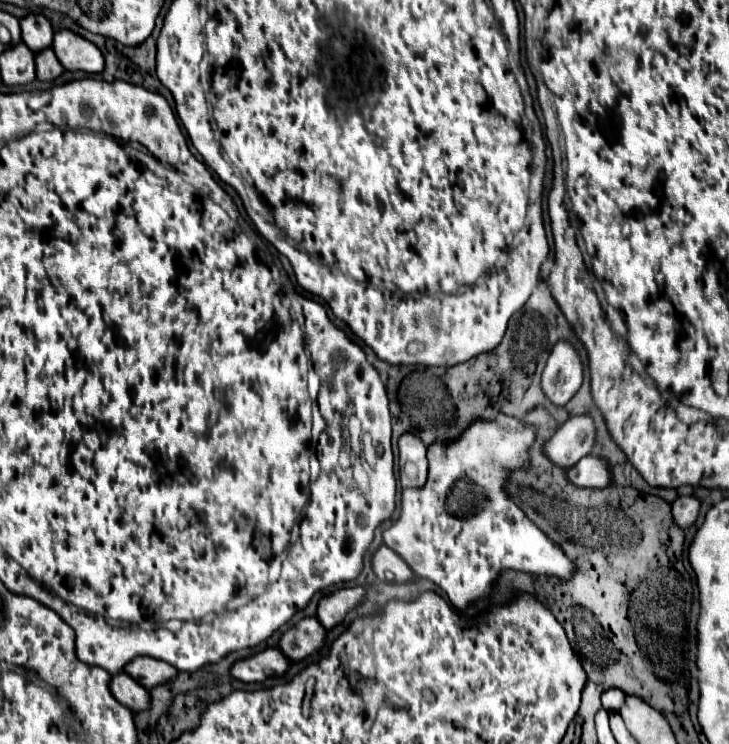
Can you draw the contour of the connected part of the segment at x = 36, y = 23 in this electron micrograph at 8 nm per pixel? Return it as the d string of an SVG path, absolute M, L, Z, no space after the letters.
M30 14L20 22L20 26L22 26L22 42L32 52L40 52L44 48L50 48L54 32L52 32L52 26L46 20L46 16Z

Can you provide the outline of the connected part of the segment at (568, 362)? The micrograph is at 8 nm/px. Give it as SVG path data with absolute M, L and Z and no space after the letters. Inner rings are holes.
M558 342L554 352L546 362L542 374L542 392L546 398L556 404L564 406L580 388L582 384L582 362L578 352L568 342Z

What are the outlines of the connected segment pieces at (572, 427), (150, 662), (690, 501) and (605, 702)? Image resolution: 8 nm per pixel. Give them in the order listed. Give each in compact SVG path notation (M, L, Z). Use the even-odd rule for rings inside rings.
M572 416L550 436L550 440L542 446L544 456L560 466L570 468L582 456L590 454L594 444L594 424L590 416Z
M138 656L132 662L128 662L124 666L124 672L128 676L132 676L140 686L144 686L146 690L164 684L166 680L172 680L178 670L174 670L170 664L156 660L156 658L148 658L148 656Z
M682 496L676 502L672 502L672 520L678 528L686 530L688 526L692 526L698 518L698 508L700 502L696 496Z
M608 688L604 694L602 694L602 708L606 712L618 712L620 706L622 706L622 700L624 700L624 692L618 690L618 688Z

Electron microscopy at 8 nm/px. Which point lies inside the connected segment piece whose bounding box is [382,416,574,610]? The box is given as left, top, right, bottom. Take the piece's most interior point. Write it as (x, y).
(459, 530)

